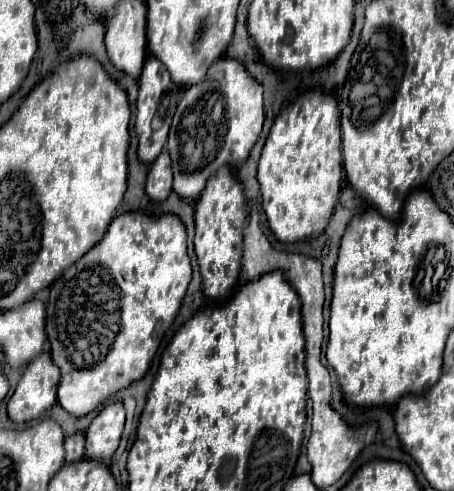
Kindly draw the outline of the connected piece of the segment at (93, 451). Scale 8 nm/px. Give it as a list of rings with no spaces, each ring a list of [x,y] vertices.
[[[120,402],[102,408],[102,412],[92,420],[90,428],[86,430],[86,458],[94,458],[104,464],[110,462],[120,444],[124,414],[126,412]]]

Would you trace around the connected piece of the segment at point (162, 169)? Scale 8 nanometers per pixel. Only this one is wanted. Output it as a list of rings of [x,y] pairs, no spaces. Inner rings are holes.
[[[162,150],[158,160],[152,164],[146,182],[146,194],[152,202],[164,202],[172,192],[172,170],[170,170],[170,154]]]

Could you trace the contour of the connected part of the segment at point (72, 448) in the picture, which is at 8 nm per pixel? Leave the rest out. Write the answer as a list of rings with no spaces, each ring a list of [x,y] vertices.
[[[72,434],[66,438],[66,464],[78,462],[84,458],[84,436]]]

